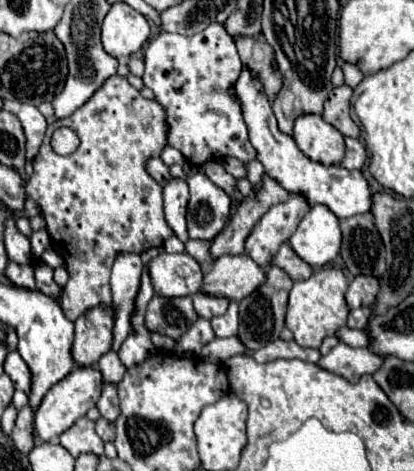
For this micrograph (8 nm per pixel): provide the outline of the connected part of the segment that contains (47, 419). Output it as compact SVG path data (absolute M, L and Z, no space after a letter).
M74 367L68 377L64 377L60 383L56 383L42 399L40 407L34 415L34 437L38 441L52 441L54 437L60 437L64 431L68 431L78 417L86 415L88 409L92 409L100 397L102 389L102 373L92 367Z

